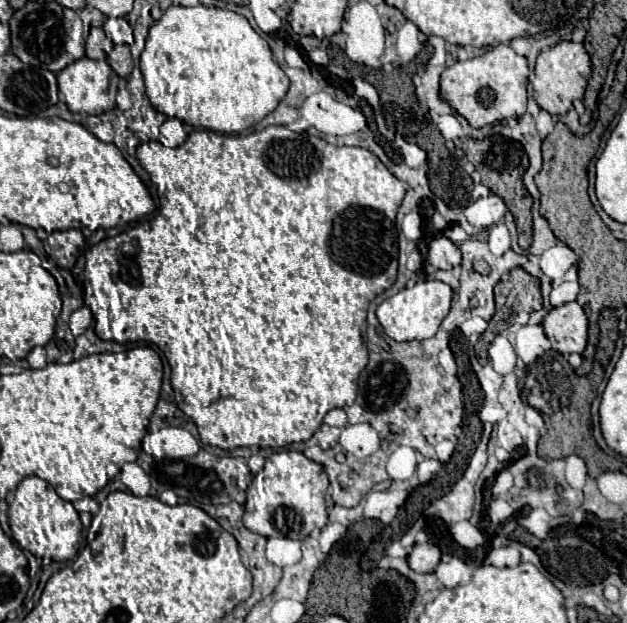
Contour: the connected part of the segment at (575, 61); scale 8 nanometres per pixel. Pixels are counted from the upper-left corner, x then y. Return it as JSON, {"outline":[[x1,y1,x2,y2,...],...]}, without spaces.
{"outline":[[560,42,554,48,546,48,540,52,534,66,534,100,538,106,550,114,564,114,572,108,574,100,582,100,584,90,588,86,588,78,592,72,590,56,582,44,576,42]]}

